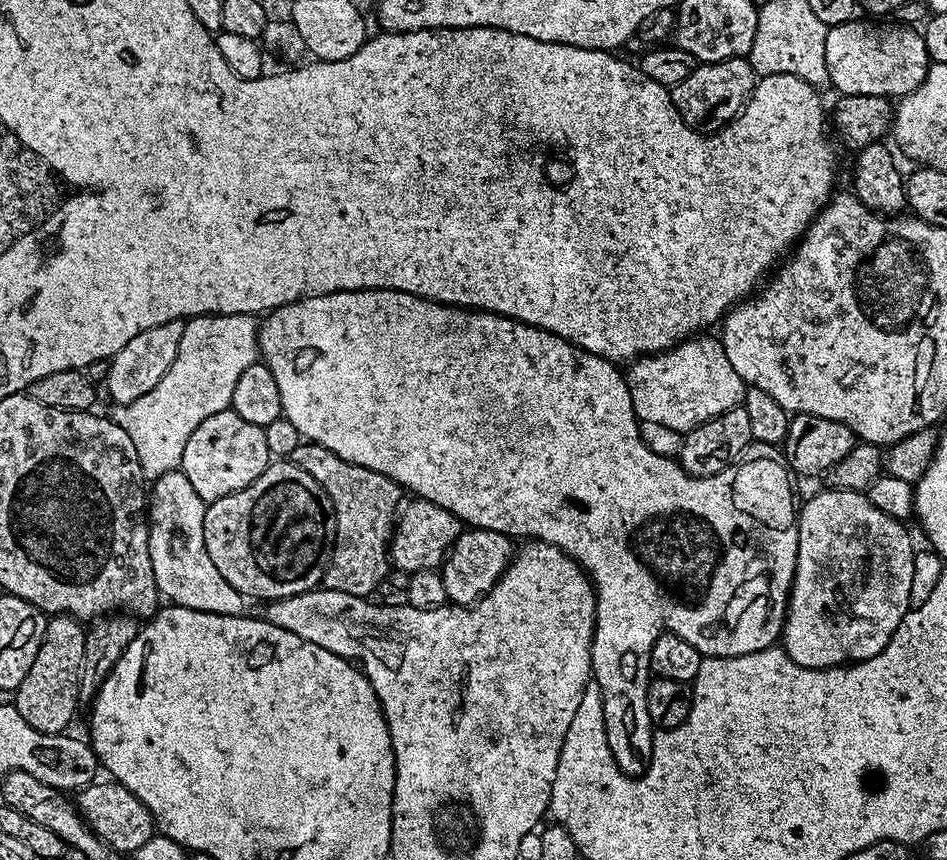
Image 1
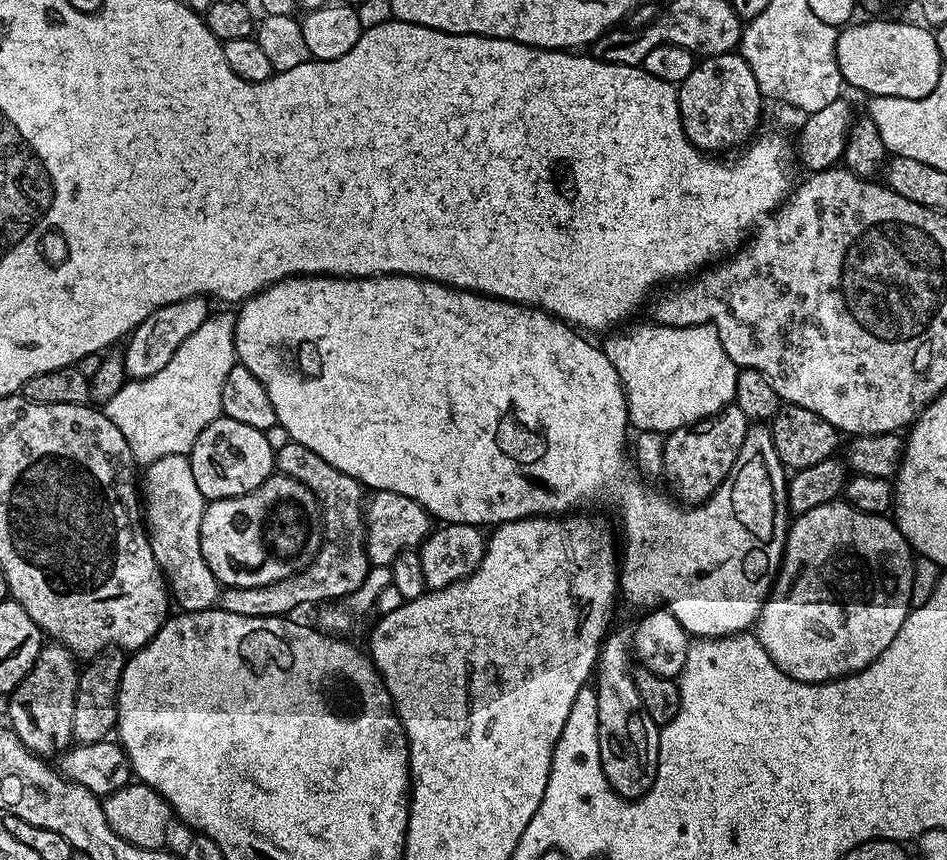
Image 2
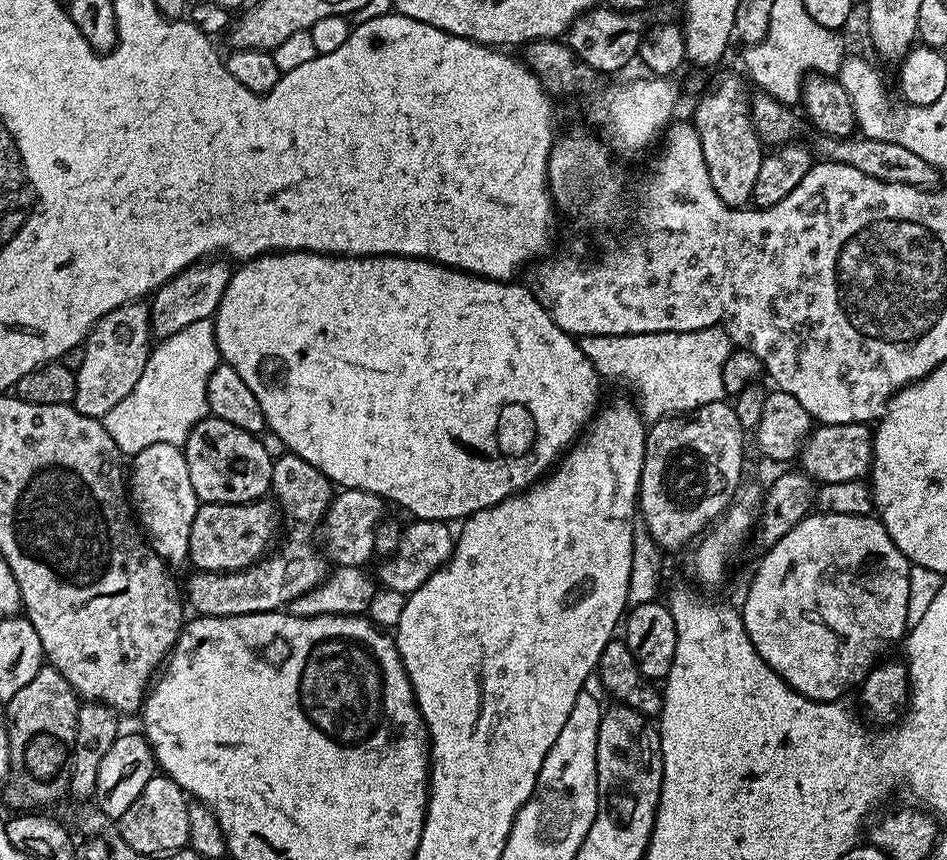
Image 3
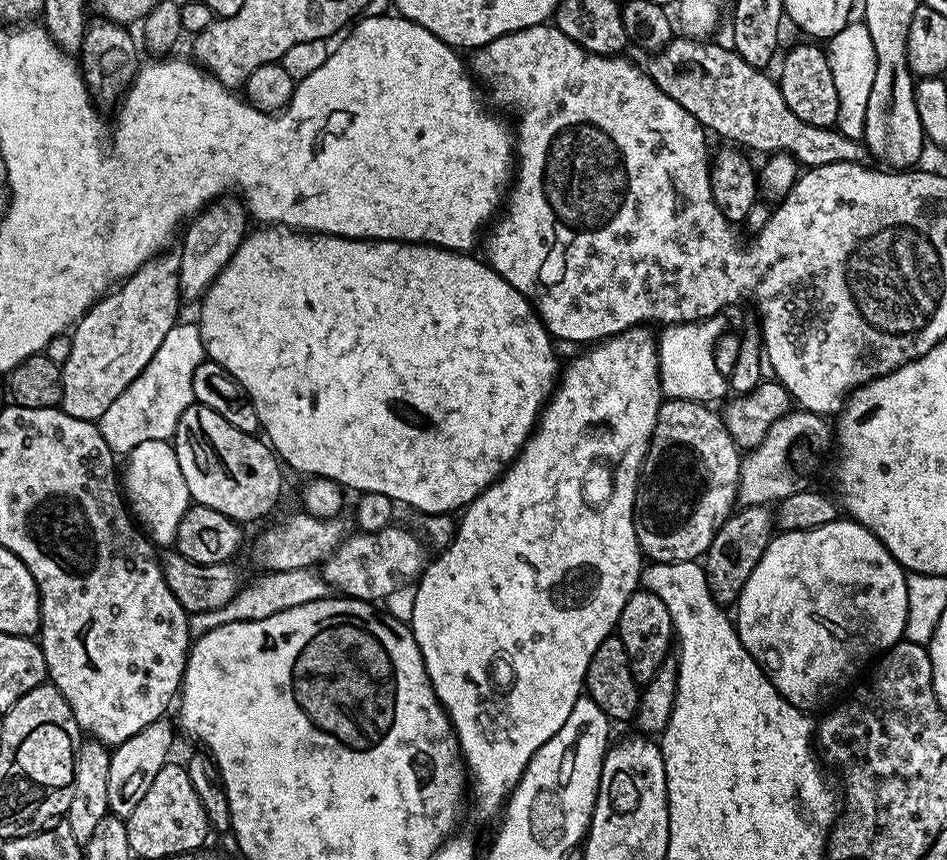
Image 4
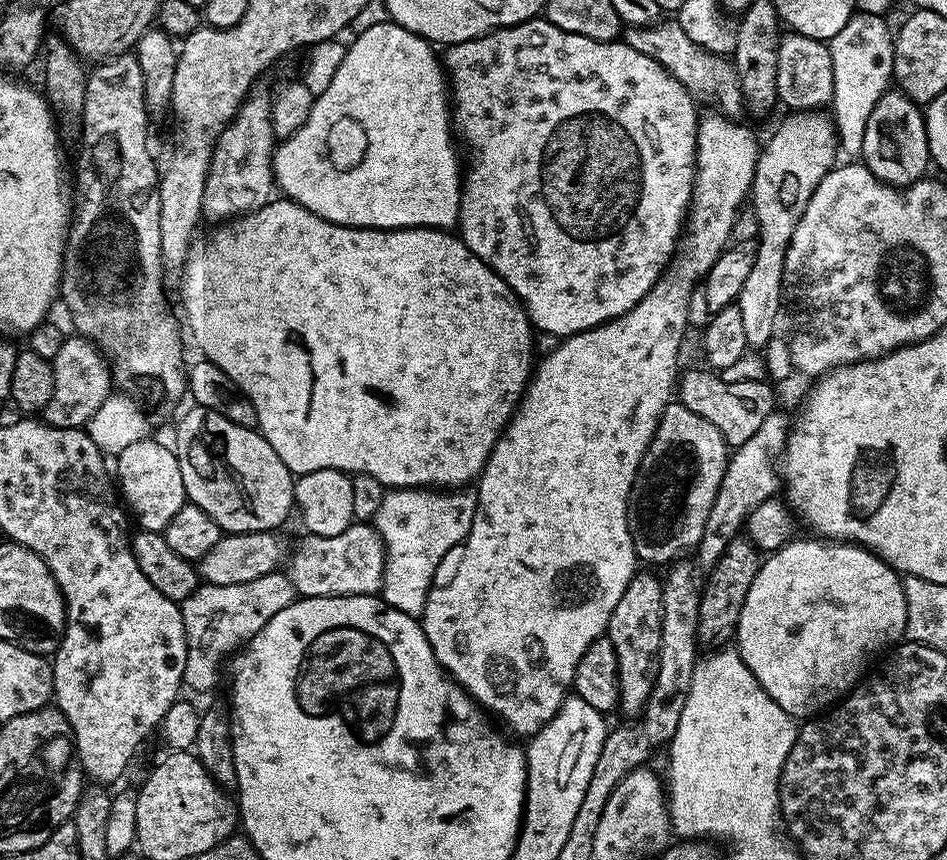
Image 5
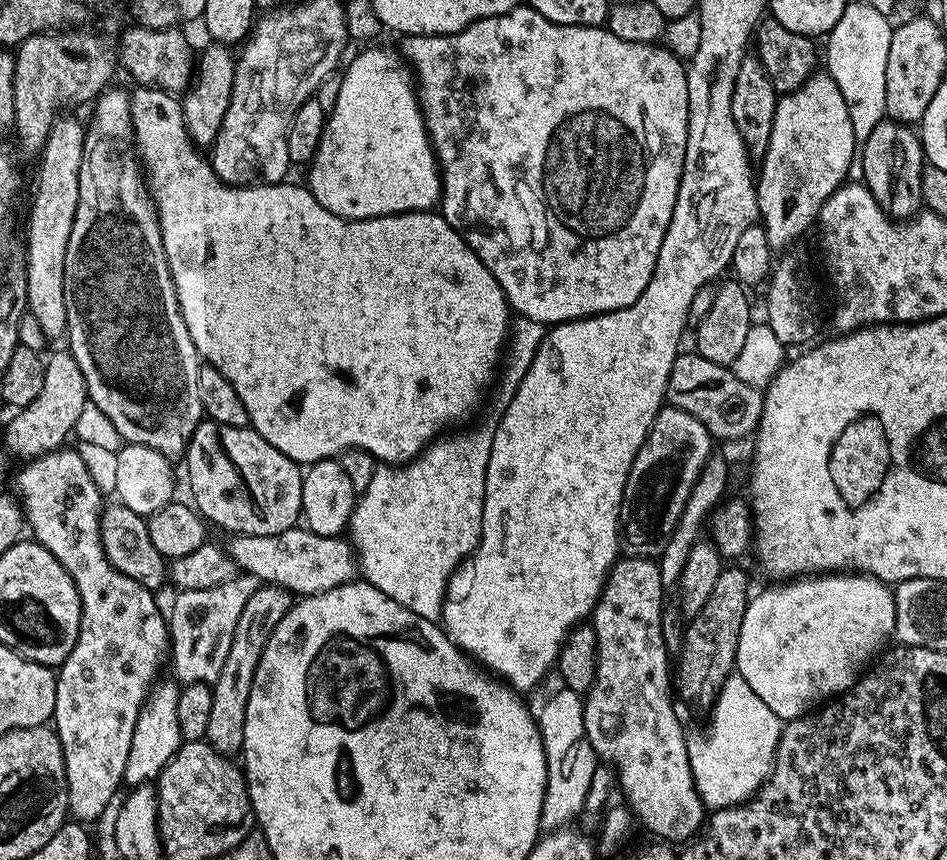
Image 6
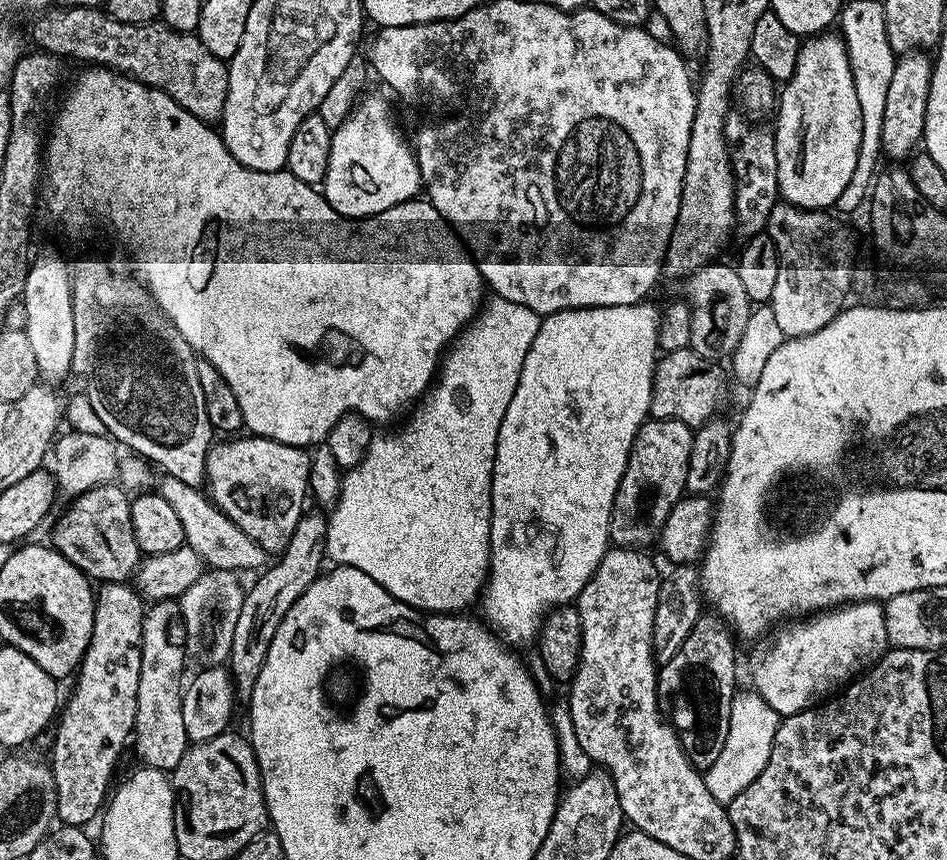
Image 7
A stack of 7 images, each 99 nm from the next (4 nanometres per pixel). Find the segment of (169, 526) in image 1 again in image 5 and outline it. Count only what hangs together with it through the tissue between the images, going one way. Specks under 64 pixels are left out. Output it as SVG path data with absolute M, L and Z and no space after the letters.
M149 438L126 446L126 450L119 452L115 460L114 476L118 481L118 492L123 503L127 505L130 512L132 507L132 512L136 515L136 520L140 523L139 527L143 531L163 533L170 518L174 518L174 514L178 514L178 510L182 510L182 506L186 503L186 486L182 486L182 466L178 466L175 451L169 445L167 448L166 445L159 444L155 438Z

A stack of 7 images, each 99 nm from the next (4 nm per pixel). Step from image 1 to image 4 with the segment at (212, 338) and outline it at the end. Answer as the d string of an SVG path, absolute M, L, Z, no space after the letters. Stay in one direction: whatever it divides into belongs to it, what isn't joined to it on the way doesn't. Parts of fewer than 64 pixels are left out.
M176 323L170 334L162 338L162 346L158 346L146 370L114 398L106 414L102 414L98 427L102 438L106 438L106 446L114 453L126 454L134 450L134 446L142 446L142 442L171 441L176 434L178 418L182 418L184 411L194 403L194 370L198 370L205 359L199 323Z

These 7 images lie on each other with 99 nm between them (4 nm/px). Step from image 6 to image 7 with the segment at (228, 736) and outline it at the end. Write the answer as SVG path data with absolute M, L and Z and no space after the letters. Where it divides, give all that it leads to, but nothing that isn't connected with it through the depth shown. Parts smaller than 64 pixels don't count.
M305 518L296 527L296 533L289 540L286 551L279 557L280 564L273 563L265 567L255 577L256 581L245 591L244 601L232 628L232 645L228 648L226 664L230 669L235 691L244 698L251 697L254 682L258 682L258 674L262 674L262 666L266 662L266 654L270 650L270 642L290 606L298 602L298 598L315 582L322 556L322 545L326 524L323 519Z

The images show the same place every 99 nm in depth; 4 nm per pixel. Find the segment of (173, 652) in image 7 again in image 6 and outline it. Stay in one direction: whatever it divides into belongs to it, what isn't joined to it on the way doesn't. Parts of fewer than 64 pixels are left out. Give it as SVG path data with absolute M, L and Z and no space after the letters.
M161 679L153 687L138 714L138 722L134 722L134 738L130 738L130 754L126 754L124 771L124 784L129 789L152 784L182 743L178 722L178 700L182 688L175 679L167 679Z

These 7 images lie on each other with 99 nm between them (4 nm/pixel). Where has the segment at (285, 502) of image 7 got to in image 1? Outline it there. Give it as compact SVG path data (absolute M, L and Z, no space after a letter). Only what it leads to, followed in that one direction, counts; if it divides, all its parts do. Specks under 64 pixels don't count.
M229 410L206 418L206 422L190 434L186 450L182 450L179 471L190 478L190 486L194 486L198 498L211 502L250 486L258 474L266 471L269 463L264 429L254 426L254 422L246 422L246 418L238 418L236 412Z

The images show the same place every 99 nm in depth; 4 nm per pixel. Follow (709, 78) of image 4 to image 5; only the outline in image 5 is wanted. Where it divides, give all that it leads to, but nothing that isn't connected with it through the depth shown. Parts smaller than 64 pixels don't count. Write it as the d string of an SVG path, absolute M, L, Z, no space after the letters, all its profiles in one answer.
M664 18L655 24L647 24L641 28L625 27L622 32L622 40L623 43L634 46L634 50L646 54L646 58L654 58L654 62L658 62L663 68L667 68L668 73L676 78L701 105L713 104L716 107L713 109L719 110L729 118L739 117L739 112L745 111L744 96L740 93L740 80L736 76L735 68L732 67L731 59L725 58L723 55L716 55L713 52L707 52L693 39L689 39L689 35L686 34L685 30L682 30L682 26L679 25L676 18Z

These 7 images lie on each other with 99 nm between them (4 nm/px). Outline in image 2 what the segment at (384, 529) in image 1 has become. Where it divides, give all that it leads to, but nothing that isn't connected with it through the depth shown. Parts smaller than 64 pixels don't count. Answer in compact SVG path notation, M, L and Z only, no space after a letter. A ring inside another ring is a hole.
M291 442L274 453L274 468L279 475L302 482L302 486L306 486L320 502L320 522L327 529L326 542L321 543L319 554L303 572L282 582L245 588L225 587L220 593L218 607L246 618L287 617L303 604L324 606L329 602L343 601L352 591L362 586L370 567L364 522L364 485L350 478L350 474L334 470L334 466L330 466L330 462L325 462L323 458L318 458L314 450L306 450L306 446ZM328 528L332 529L328 532Z

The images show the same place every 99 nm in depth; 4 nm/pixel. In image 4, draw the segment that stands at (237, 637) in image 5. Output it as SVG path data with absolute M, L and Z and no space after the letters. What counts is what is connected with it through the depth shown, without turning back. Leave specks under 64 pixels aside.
M311 568L269 572L261 575L261 577L254 584L252 582L247 583L226 606L219 607L218 610L193 613L188 621L189 633L193 637L197 637L230 622L260 621L262 618L268 618L273 614L281 613L282 610L305 605L306 602L322 600L330 592L323 575Z

